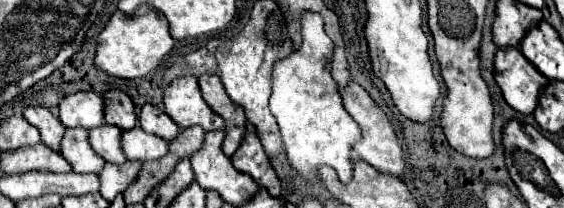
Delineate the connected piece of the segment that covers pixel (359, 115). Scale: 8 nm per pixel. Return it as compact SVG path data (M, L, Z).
M353 81L343 87L341 97L343 97L345 109L349 111L349 115L357 121L357 125L359 125L359 129L361 129L361 141L357 141L357 143L353 145L355 153L357 153L363 161L367 161L367 163L371 163L375 169L379 169L381 173L391 173L391 175L395 175L395 177L401 177L403 171L405 171L403 149L401 149L401 145L399 145L399 141L397 141L397 135L395 135L395 131L393 131L393 127L391 127L387 115L375 105L375 101L369 97L369 93L367 93L361 85L357 85L357 83L353 83Z

